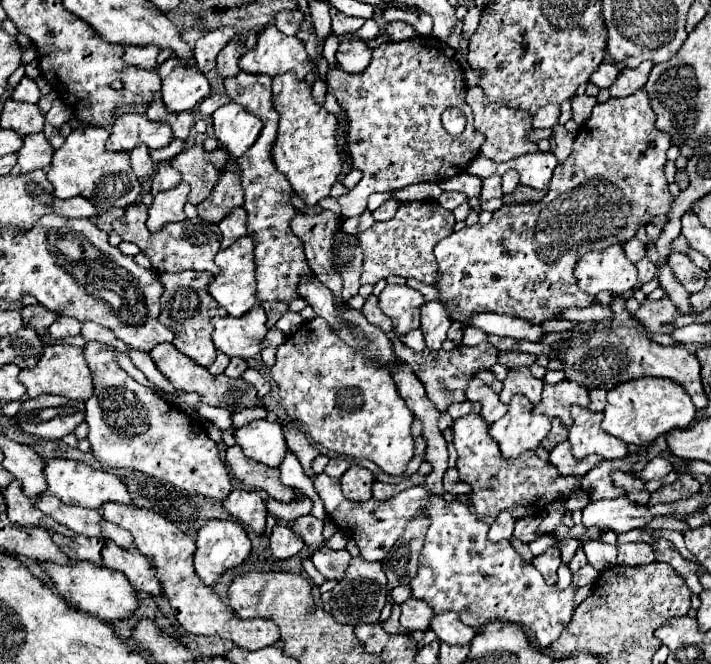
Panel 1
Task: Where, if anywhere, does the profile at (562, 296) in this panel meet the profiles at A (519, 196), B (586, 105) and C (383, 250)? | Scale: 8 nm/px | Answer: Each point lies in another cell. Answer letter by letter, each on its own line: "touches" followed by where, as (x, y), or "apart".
A: touches (527, 201)
B: touches (589, 115)
C: touches (435, 257)

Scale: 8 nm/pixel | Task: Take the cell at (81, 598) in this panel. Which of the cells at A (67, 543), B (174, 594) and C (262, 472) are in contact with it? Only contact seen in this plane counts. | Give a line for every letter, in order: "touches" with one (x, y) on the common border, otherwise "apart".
A: touches (87, 560)
B: apart
C: apart

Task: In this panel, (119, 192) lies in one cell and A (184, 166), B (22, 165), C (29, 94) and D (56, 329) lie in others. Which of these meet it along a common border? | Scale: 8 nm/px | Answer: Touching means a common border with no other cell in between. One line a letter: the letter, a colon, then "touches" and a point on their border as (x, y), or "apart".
A: apart
B: touches (50, 162)
C: apart
D: apart

